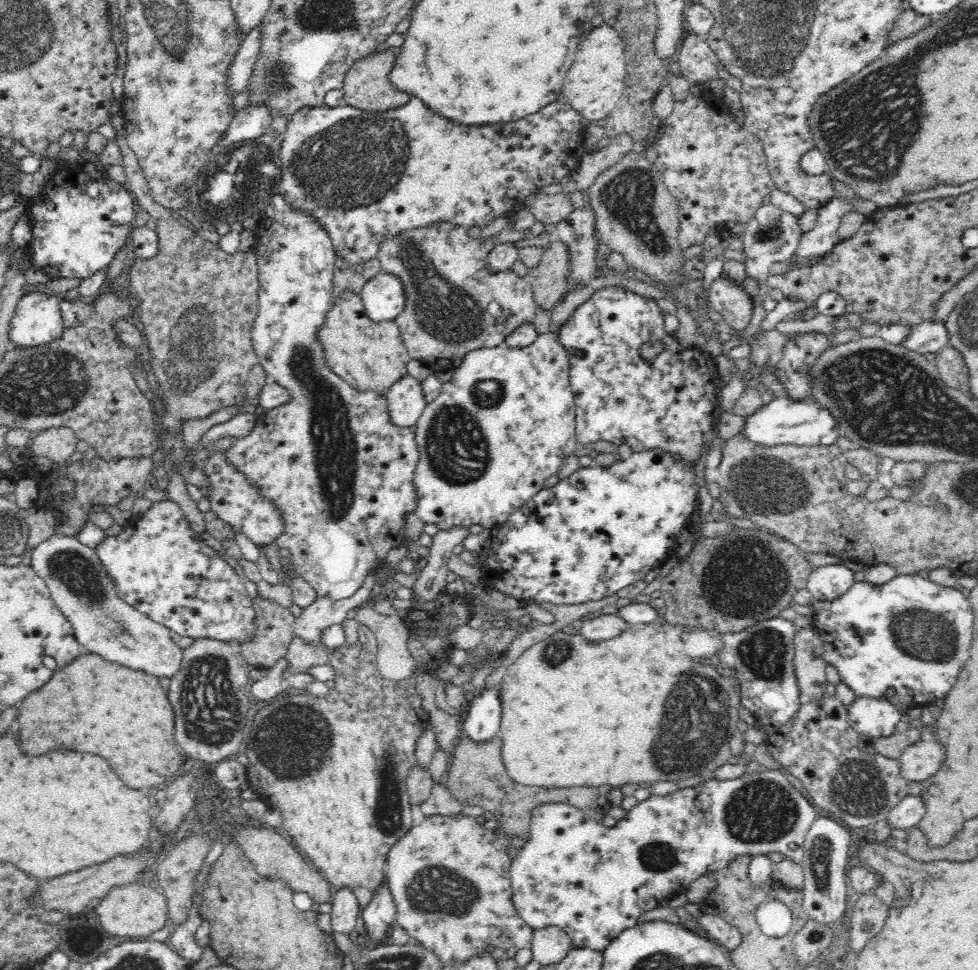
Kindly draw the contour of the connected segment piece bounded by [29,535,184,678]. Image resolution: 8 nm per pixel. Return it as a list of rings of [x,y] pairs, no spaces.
[[[53,535],[32,550],[29,562],[45,580],[53,603],[68,619],[84,651],[100,654],[106,660],[116,660],[134,670],[146,670],[160,678],[178,674],[184,655],[183,648],[172,636],[172,629],[120,596],[114,577],[104,568],[95,548],[74,537]]]

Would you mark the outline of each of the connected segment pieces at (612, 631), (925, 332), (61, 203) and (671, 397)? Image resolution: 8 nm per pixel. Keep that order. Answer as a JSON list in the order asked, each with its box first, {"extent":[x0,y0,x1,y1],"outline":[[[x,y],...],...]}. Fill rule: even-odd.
[{"extent":[580,611,629,641],"outline":[[[613,611],[601,612],[582,620],[580,632],[586,639],[598,641],[618,636],[629,624]]]},{"extent":[902,323,950,353],"outline":[[[943,323],[921,325],[902,342],[902,345],[920,353],[937,353],[942,348],[950,346],[950,333]]]},{"extent":[21,166,135,280],"outline":[[[67,166],[50,175],[33,197],[21,197],[21,203],[26,203],[24,213],[32,230],[32,241],[25,248],[26,254],[30,256],[32,266],[40,268],[40,272],[50,274],[52,270],[52,280],[54,276],[62,276],[58,270],[64,268],[64,276],[68,279],[88,279],[109,266],[116,254],[127,246],[130,228],[133,226],[135,198],[130,196],[130,191],[124,184],[116,180],[92,180],[86,172],[76,172],[75,167]]]},{"extent":[557,286,723,468],"outline":[[[608,286],[596,290],[590,300],[576,306],[576,310],[557,329],[558,342],[568,353],[569,381],[577,416],[575,439],[580,447],[590,448],[591,443],[606,440],[612,442],[615,448],[621,444],[631,446],[632,453],[662,451],[685,468],[710,456],[716,432],[714,422],[720,414],[723,388],[716,371],[715,357],[701,350],[700,342],[690,347],[681,346],[675,335],[666,332],[664,327],[665,317],[653,299],[620,286]],[[657,340],[663,345],[662,352],[652,360],[642,358],[638,351],[642,344]]]}]

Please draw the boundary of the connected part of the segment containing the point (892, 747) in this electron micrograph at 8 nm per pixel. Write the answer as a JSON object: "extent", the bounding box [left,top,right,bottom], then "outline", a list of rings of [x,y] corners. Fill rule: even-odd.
{"extent":[873,717,922,758],"outline":[[[902,717],[890,736],[882,736],[873,740],[874,749],[878,755],[887,758],[900,758],[908,746],[922,738],[918,728]]]}

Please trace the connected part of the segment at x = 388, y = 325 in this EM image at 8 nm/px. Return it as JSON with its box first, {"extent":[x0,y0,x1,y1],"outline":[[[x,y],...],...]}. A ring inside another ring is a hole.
{"extent":[315,288,411,396],"outline":[[[350,288],[342,290],[336,298],[332,298],[331,307],[326,312],[326,316],[324,316],[324,322],[315,332],[315,339],[322,347],[323,361],[328,370],[331,370],[342,378],[344,382],[348,382],[348,385],[360,392],[376,391],[386,396],[390,386],[396,382],[396,379],[407,373],[406,364],[411,359],[411,356],[404,346],[404,341],[396,322],[390,320],[375,322],[367,314],[362,297],[356,292],[352,292]]]}

